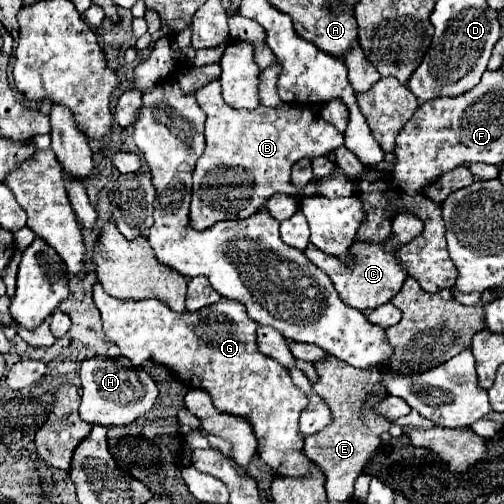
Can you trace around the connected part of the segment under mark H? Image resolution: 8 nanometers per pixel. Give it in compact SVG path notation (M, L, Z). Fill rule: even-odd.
M94 356L82 362L80 368L82 380L82 402L80 402L80 418L90 424L100 426L126 426L136 418L142 418L156 402L158 388L154 380L142 370L128 362L128 358L108 358Z

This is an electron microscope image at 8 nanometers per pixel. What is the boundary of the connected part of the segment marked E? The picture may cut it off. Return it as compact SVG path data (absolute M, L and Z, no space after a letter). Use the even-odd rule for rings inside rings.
M326 354L324 360L318 360L312 364L318 374L318 380L312 382L312 392L316 392L326 402L326 406L332 412L332 422L324 426L320 432L308 436L304 452L312 462L316 462L324 470L328 500L332 502L350 500L354 494L354 480L370 462L370 458L376 454L376 450L380 448L382 444L380 436L384 432L390 432L390 428L396 424L404 428L412 424L414 427L424 429L430 429L435 424L425 418L420 418L418 412L412 412L404 418L390 420L390 422L388 418L382 418L380 414L376 414L374 406L380 404L388 396L378 368L358 370L350 364L344 364L332 354Z

